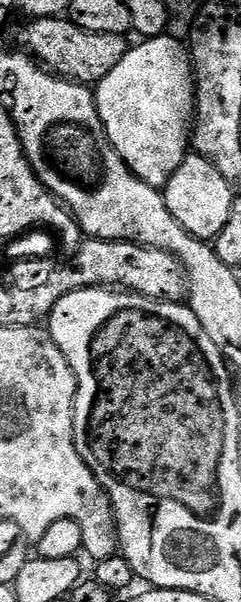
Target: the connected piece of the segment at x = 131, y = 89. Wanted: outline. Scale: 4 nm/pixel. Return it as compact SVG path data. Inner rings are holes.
M176 36L143 39L139 43L141 46L133 45L129 48L126 56L122 56L118 68L114 68L114 72L110 72L110 76L106 76L94 90L98 116L102 116L110 144L132 169L134 176L157 188L168 185L170 176L174 176L185 154L189 153L190 131L194 126L196 79L189 47L179 41L183 42Z

